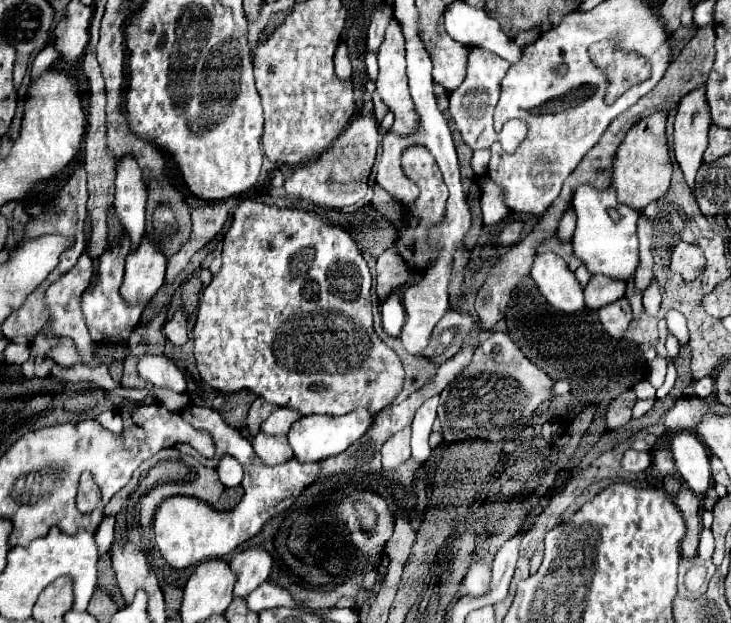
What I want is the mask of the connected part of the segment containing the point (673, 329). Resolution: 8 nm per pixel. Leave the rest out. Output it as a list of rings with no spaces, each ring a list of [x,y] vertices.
[[[667,310],[665,320],[667,320],[667,330],[679,340],[679,344],[685,344],[689,340],[685,316],[681,312],[677,312],[677,310]]]

